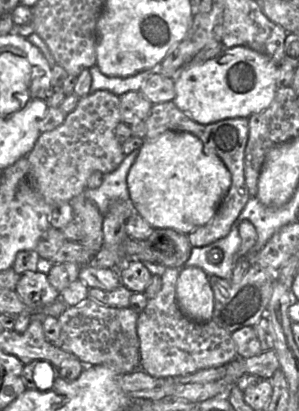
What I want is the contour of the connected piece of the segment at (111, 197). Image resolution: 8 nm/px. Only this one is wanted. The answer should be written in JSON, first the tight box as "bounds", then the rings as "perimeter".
{"bounds":[82,149,140,215],"perimeter":[[[140,149],[126,155],[120,165],[112,172],[105,174],[102,184],[96,189],[85,189],[82,193],[90,199],[101,214],[105,215],[112,202],[129,201],[127,175],[135,162]]]}

